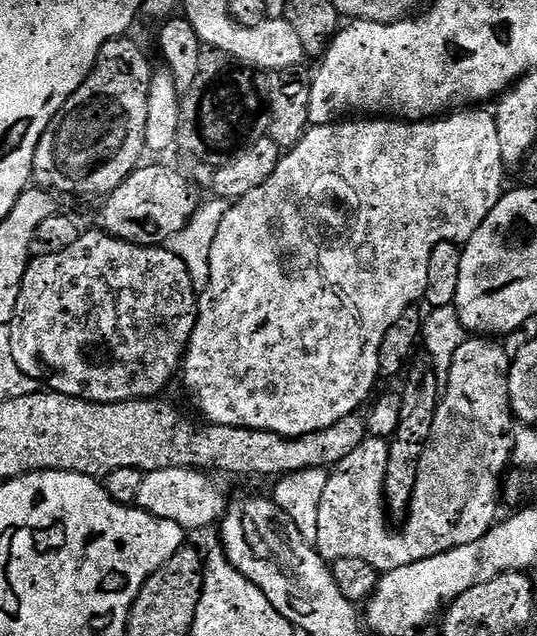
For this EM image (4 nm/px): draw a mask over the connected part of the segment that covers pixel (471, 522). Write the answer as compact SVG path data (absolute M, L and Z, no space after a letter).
M468 337L452 357L451 371L445 379L440 396L440 414L432 425L424 466L421 468L424 489L426 485L426 504L422 507L423 519L418 523L418 539L409 539L390 528L391 520L383 499L390 444L386 439L368 437L356 445L356 449L352 449L344 461L335 463L328 474L328 485L324 485L324 497L320 501L320 521L316 536L316 550L323 559L333 561L356 557L360 561L368 561L368 565L372 565L378 572L385 573L404 565L412 565L416 561L424 561L442 551L451 551L460 545L472 545L489 533L499 518L498 503L500 507L504 495L504 476L515 458L516 420L510 408L508 393L512 355L498 343L501 342L490 337Z

